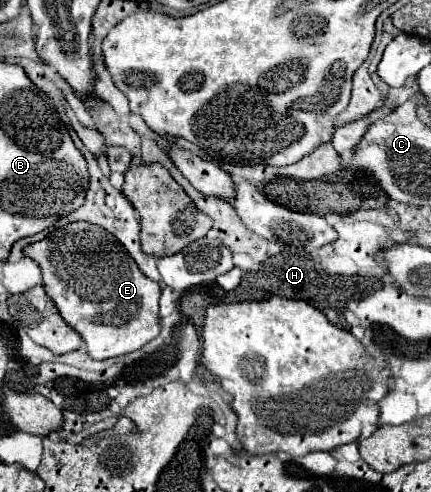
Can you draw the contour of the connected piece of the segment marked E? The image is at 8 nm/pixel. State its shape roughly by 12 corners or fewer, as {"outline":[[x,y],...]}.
{"outline":[[106,229],[24,247],[92,359],[160,335],[160,283]]}

